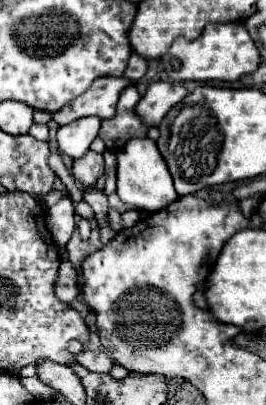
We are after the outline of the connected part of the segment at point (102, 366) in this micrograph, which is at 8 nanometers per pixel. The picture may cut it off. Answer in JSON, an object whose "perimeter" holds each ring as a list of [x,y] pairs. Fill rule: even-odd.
{"perimeter":[[[80,351],[74,359],[76,359],[76,363],[84,365],[86,369],[90,369],[90,371],[100,371],[100,373],[108,373],[110,367],[114,365],[114,363],[106,357],[106,353],[102,353],[102,351]]]}

